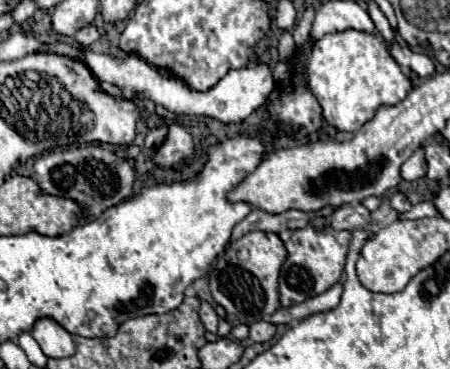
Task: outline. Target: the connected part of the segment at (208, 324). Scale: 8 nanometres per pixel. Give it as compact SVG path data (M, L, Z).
M203 301L203 303L201 303L199 315L201 315L201 321L203 321L205 329L207 329L207 331L211 331L211 333L217 333L217 323L219 323L219 317L217 317L215 309L213 309L207 301Z

